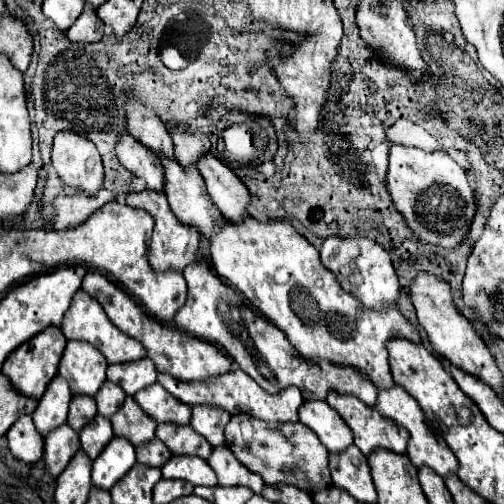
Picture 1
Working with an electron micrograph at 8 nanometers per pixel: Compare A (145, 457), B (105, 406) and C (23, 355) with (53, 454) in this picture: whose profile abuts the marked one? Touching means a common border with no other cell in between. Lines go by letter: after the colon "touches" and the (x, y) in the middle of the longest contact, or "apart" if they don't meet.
A: apart
B: apart
C: apart

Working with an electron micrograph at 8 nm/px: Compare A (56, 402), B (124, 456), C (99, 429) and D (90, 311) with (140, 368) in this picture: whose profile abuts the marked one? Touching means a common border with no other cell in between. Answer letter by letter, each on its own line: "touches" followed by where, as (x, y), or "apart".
A: apart
B: apart
C: apart
D: touches (127, 362)

